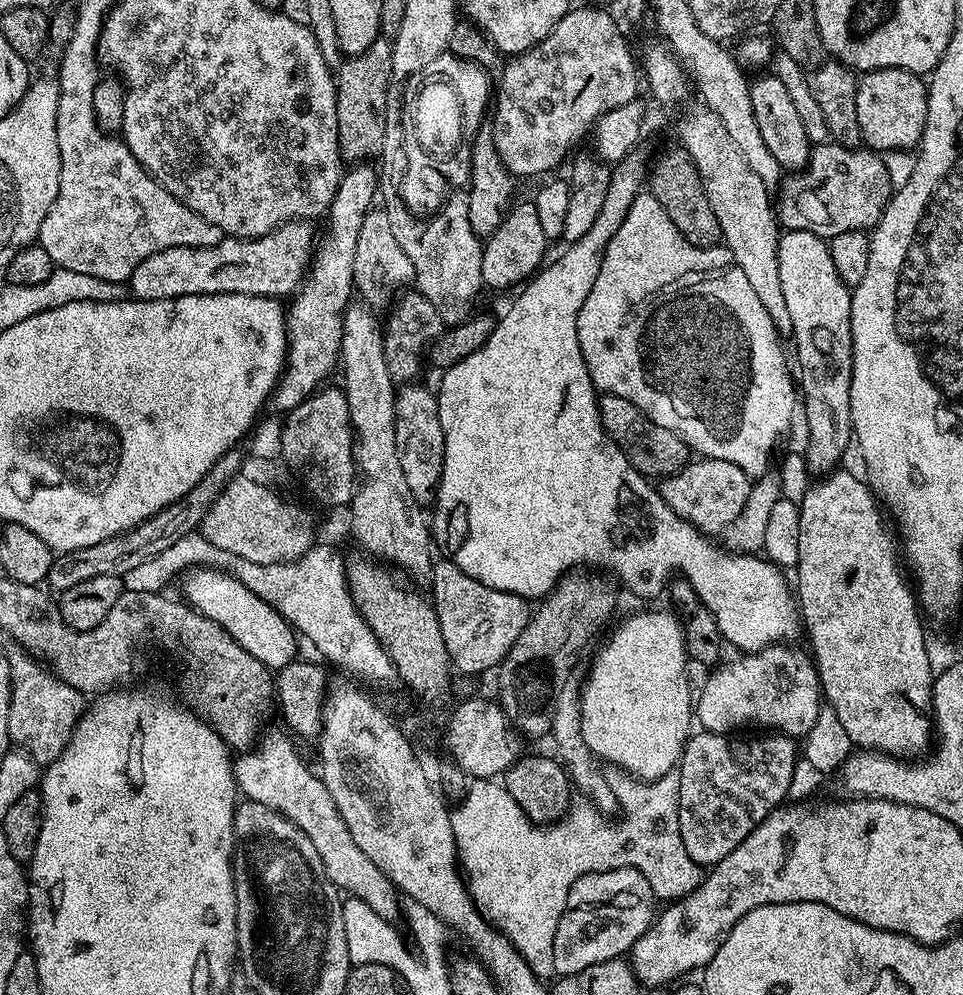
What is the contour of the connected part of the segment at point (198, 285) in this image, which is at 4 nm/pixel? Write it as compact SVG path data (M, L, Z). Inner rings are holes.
M290 220L282 226L278 226L270 234L259 236L253 240L222 238L216 244L211 244L209 248L170 246L170 250L158 250L158 254L150 254L150 258L142 258L142 262L138 262L138 266L134 266L130 281L131 295L138 300L161 300L162 298L197 296L198 294L291 297L299 288L301 280L307 273L308 265L312 262L314 251L312 226L307 220Z

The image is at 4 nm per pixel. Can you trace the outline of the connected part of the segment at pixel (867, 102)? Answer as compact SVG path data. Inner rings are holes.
M879 68L877 72L863 73L856 86L856 101L860 139L871 151L889 154L919 145L928 113L928 85L917 73L901 68Z

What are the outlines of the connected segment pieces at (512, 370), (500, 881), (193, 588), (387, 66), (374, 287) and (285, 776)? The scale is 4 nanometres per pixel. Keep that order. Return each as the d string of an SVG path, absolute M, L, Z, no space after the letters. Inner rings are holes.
M633 150L628 157L615 165L612 168L610 190L606 190L602 211L598 213L598 219L594 221L594 226L590 226L590 230L586 230L586 234L582 234L582 238L571 241L567 245L568 249L553 264L545 263L540 271L523 285L524 293L509 306L508 313L504 317L500 316L495 321L495 328L481 349L475 350L474 354L463 358L441 375L444 377L440 380L436 401L438 402L438 418L442 422L446 450L442 462L442 478L440 485L436 487L434 497L434 509L436 508L434 536L437 541L445 540L450 547L456 548L455 562L461 570L470 574L470 578L482 582L482 586L518 594L529 602L536 602L547 596L565 574L579 569L581 566L587 566L592 570L612 568L611 575L621 585L624 583L640 600L648 600L651 596L658 595L660 587L664 588L668 581L679 574L683 579L688 580L701 605L713 615L713 620L717 623L717 630L727 643L729 640L734 647L741 648L739 651L744 654L761 652L772 644L795 641L792 639L798 634L801 635L802 632L798 604L794 599L794 592L789 581L788 584L784 581L785 573L767 558L761 558L756 554L737 554L731 550L725 550L719 543L711 544L708 541L711 539L705 533L698 531L690 522L678 518L664 504L659 491L653 485L652 488L648 485L651 484L649 477L634 470L634 466L630 466L626 454L622 454L619 446L606 434L600 421L598 393L592 384L590 370L582 358L582 350L578 346L578 310L582 310L582 302L586 302L586 294L590 294L590 289L594 287L594 278L598 278L598 270L602 270L602 258L606 254L606 246L610 246L610 238L614 238L614 234L618 234L618 226L622 226L622 222L626 222L626 214L630 210L634 198L639 196L645 187L649 175L649 161L647 159L644 161L640 150Z
M624 780L615 781L614 784L617 805L622 812L624 808L624 817L617 824L607 824L604 821L607 819L591 806L573 807L570 814L561 816L554 824L535 824L514 802L514 798L506 794L484 796L485 785L480 782L473 783L467 789L464 799L451 809L456 855L461 869L466 873L468 893L476 901L484 919L503 932L504 937L520 951L539 978L553 975L554 930L566 906L570 886L588 874L608 871L608 864L624 868L624 848L632 848L632 840L636 840L632 832L636 832L636 827L642 823L650 802L663 802L669 789L669 785L664 782L651 784Z
M204 566L189 568L182 579L187 603L204 617L218 622L247 653L273 670L295 661L298 654L295 629L275 607L258 598L240 580L221 570Z
M381 38L366 46L362 54L347 57L338 69L338 146L345 161L368 162L381 155L386 122L387 87L390 86L391 80L391 58L392 40Z
M370 210L364 215L362 230L358 230L358 250L354 250L352 283L359 299L373 310L391 309L398 293L415 285L414 262L402 250L390 230L389 219L383 210Z
M266 732L258 740L260 752L248 750L235 757L234 775L239 795L244 800L262 802L262 806L270 806L270 810L281 812L287 820L294 822L294 826L298 826L298 830L302 830L302 834L306 834L306 838L314 844L328 881L337 889L345 893L348 891L349 897L370 906L370 910L377 912L382 919L391 921L392 915L400 908L396 898L398 889L390 883L386 874L382 874L382 870L378 870L378 866L374 866L374 862L370 862L370 858L366 858L366 854L362 854L362 850L358 850L323 779L304 765L282 733Z

